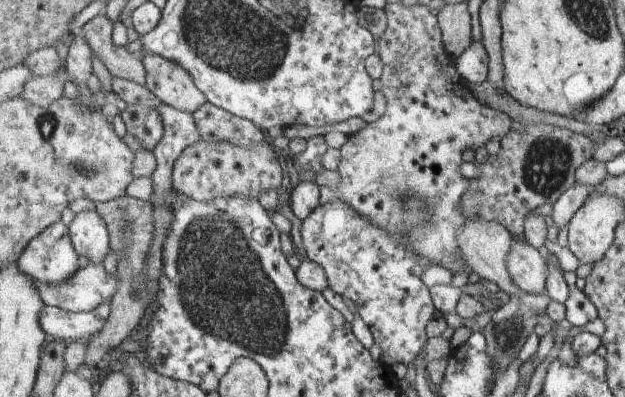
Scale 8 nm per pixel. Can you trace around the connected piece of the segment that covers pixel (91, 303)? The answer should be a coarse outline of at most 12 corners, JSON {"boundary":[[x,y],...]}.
{"boundary":[[84,264],[71,279],[31,279],[47,306],[91,312],[117,293],[118,276]]}

